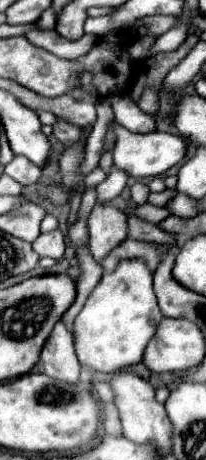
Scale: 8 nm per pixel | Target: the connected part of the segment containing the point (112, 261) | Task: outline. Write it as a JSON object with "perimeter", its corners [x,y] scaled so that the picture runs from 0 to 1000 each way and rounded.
{"perimeter":[[[617,517],[558,539],[558,548],[539,548],[539,557],[519,557],[519,565],[500,565],[490,578],[510,591],[549,591],[587,565],[694,565],[723,587],[752,587],[772,574],[782,539],[840,539],[840,535],[772,535],[772,530]]]}

